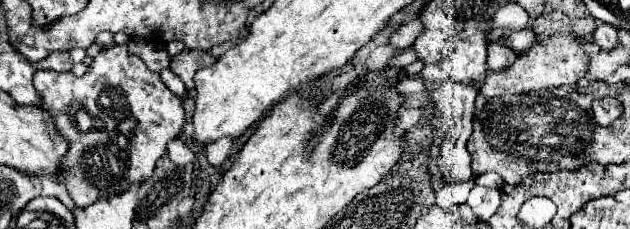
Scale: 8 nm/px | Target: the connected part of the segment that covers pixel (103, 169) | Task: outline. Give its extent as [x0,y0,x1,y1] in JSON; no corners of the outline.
[33,48,185,208]

